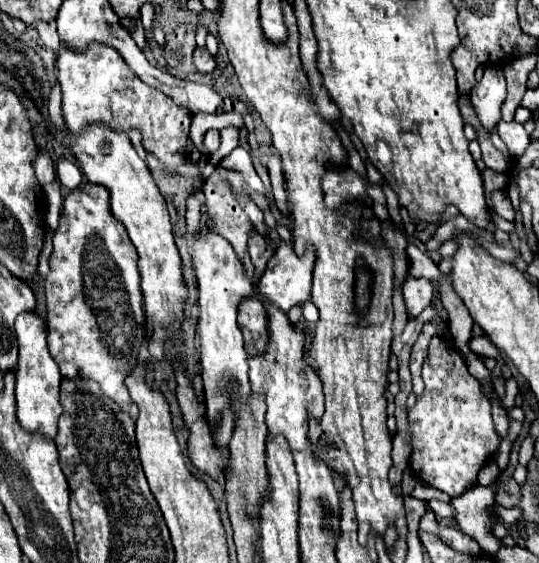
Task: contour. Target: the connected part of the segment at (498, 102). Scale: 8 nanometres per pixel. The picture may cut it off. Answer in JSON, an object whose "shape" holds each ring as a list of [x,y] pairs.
{"shape":[[[488,67],[484,71],[484,77],[472,87],[470,99],[484,129],[492,131],[492,127],[500,121],[500,107],[506,99],[504,73],[496,67]]]}

